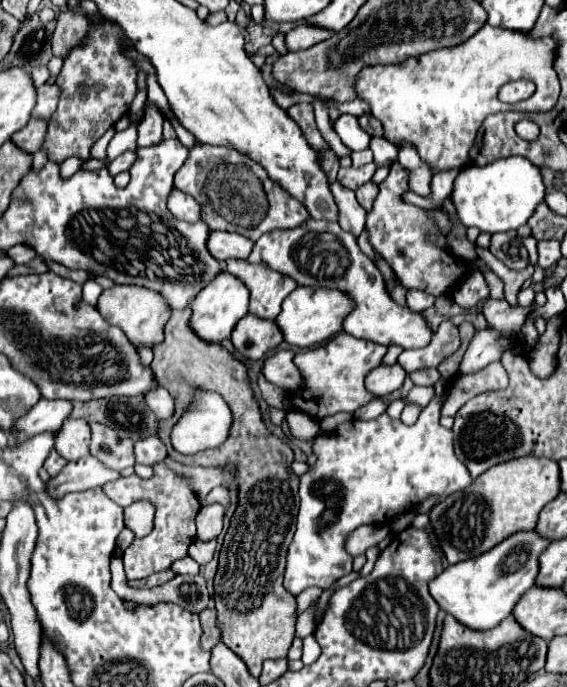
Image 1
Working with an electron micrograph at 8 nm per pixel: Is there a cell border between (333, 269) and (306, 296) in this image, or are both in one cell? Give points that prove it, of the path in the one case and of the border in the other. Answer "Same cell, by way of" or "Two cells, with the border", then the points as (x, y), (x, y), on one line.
Two cells, with the border (298, 286), (328, 287), (329, 289), (336, 289), (339, 291), (344, 291), (344, 293), (348, 293), (354, 299), (355, 310), (344, 320), (344, 330)

